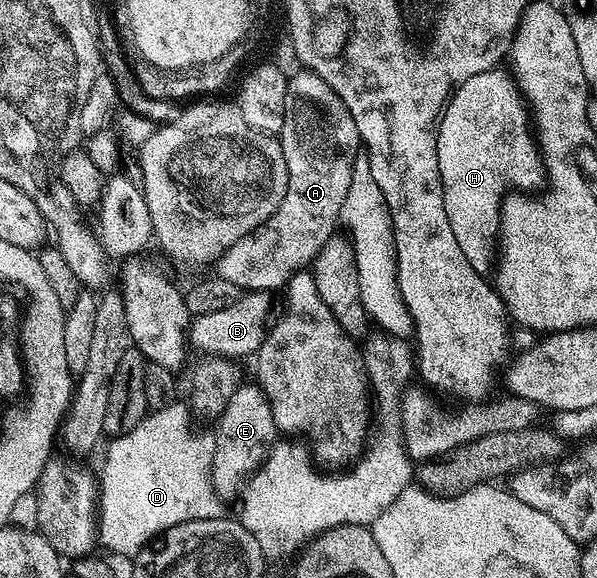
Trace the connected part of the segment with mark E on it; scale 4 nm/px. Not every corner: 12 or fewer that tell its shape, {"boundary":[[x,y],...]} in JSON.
{"boundary":[[240,383],[217,417],[212,477],[242,485],[277,440],[271,403]]}

